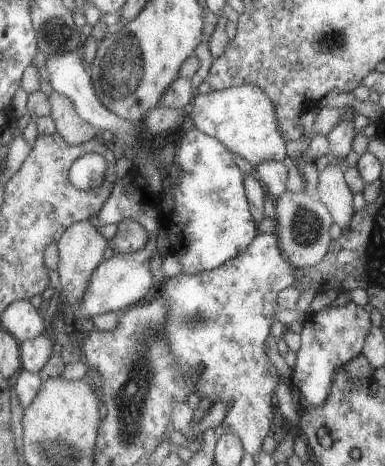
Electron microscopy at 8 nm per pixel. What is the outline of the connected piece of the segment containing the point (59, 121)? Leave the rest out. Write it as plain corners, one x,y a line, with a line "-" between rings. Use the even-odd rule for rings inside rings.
53,90
47,95
47,99
51,107
49,116
53,121
55,131
67,145
79,145
98,137
99,131
77,115
68,97

